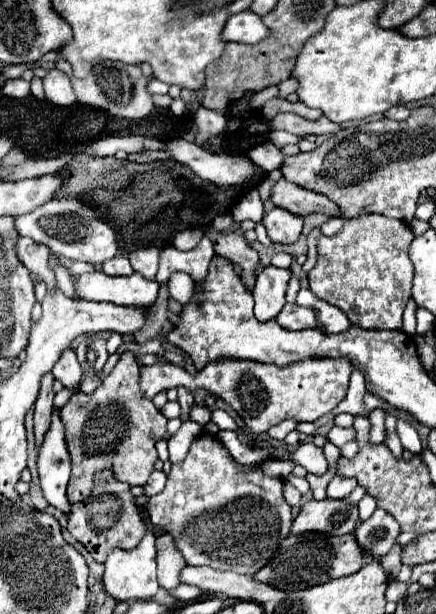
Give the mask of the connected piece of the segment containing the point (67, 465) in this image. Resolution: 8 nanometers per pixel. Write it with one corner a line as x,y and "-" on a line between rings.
59,409
53,411
53,423
45,435
45,443
39,449
37,467
39,467
39,483
43,489
43,497
49,501
49,505
69,515
71,503
65,491
71,473
71,459
63,437
63,423
59,419

